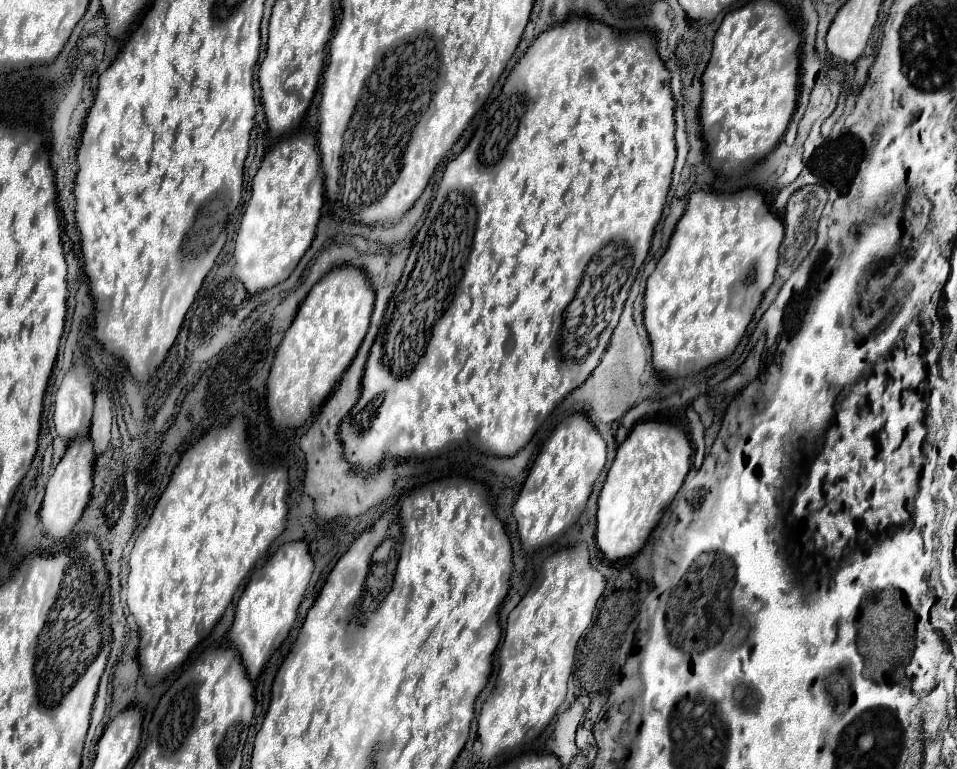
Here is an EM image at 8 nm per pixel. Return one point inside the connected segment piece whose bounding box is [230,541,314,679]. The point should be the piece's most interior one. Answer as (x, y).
(267, 610)

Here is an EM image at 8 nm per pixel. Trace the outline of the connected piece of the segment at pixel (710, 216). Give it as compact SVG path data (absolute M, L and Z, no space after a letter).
M746 189L746 195L744 191L740 193L732 193L732 195L724 195L724 193L712 193L712 191L694 191L690 195L690 201L688 201L688 207L682 215L682 219L678 221L676 229L674 229L674 235L670 239L670 245L666 249L666 253L662 255L662 259L658 261L654 273L648 277L648 283L646 283L646 295L644 295L644 325L648 329L648 335L650 335L650 341L652 341L652 365L658 373L664 373L666 377L686 377L690 373L698 373L726 357L730 357L736 349L736 345L740 343L740 339L744 337L746 333L746 327L748 323L752 321L754 317L754 311L756 307L760 305L760 299L764 295L764 291L772 285L774 281L774 273L776 273L776 265L778 265L778 247L782 243L782 237L784 237L784 227L780 223L780 219L776 219L768 207L764 205L764 199L762 195L756 191L756 189Z

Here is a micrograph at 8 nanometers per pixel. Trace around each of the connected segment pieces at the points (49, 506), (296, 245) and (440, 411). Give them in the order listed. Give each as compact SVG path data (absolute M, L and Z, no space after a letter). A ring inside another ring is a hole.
M74 439L62 461L58 463L54 475L50 477L48 485L46 485L46 495L44 495L44 509L40 509L40 521L44 527L44 533L48 539L52 541L62 541L64 537L68 537L74 529L74 525L80 521L86 503L90 501L90 491L92 491L92 441L90 439Z
M294 133L276 143L262 159L252 183L252 199L240 221L234 245L234 275L250 295L270 289L290 277L310 247L324 205L324 177L316 139Z
M570 17L568 21L540 33L534 39L534 43L528 47L524 57L520 57L520 61L516 63L516 67L508 75L496 101L492 101L490 107L486 109L474 137L466 145L466 149L454 161L448 163L444 177L440 181L436 199L432 201L432 207L426 215L426 221L416 235L416 243L410 251L400 285L396 287L396 293L402 293L402 289L406 287L406 281L408 281L410 273L414 271L418 255L434 255L434 279L458 279L458 281L452 281L452 283L458 283L458 287L456 287L456 293L454 293L450 307L444 311L444 315L438 319L438 323L432 329L432 339L428 343L424 357L418 361L418 365L414 367L414 371L410 375L406 375L406 377L392 375L392 371L382 363L382 335L376 339L376 343L370 351L370 357L366 361L366 371L362 377L362 395L360 395L358 403L352 407L352 411L348 411L348 415L344 417L344 421L340 425L340 433L338 433L342 439L342 447L344 447L344 457L354 471L376 473L384 459L412 459L412 457L420 457L420 455L430 453L430 451L438 451L438 449L446 447L450 441L466 437L466 433L470 429L484 431L484 445L488 447L490 455L514 457L520 449L526 447L526 443L532 439L532 435L536 433L539 425L564 397L570 391L574 391L576 387L580 387L590 377L590 373L598 367L602 353L606 351L608 335L610 335L612 327L608 327L608 331L604 331L604 335L600 335L600 343L596 343L596 347L592 347L592 351L588 351L588 357L584 357L584 363L580 363L580 367L564 367L564 363L560 363L560 355L556 355L556 339L560 335L558 329L562 327L562 313L564 313L564 307L568 307L568 303L574 299L576 289L580 287L580 279L584 275L584 269L590 263L590 259L596 255L596 251L600 251L600 247L606 247L614 239L630 241L632 269L636 269L636 271L640 269L642 261L648 255L654 227L660 221L662 209L666 205L666 195L670 189L672 169L674 169L674 159L676 159L674 99L670 93L668 79L670 79L670 71L664 67L662 59L658 57L656 39L648 31L620 35L612 27L608 27L596 19ZM372 399L380 399L380 407L376 407L376 419L372 419L372 423L364 423L358 417L356 427L354 427L352 415L356 415L356 411L360 411L360 405L368 407L368 403L372 403Z

